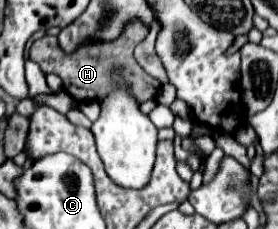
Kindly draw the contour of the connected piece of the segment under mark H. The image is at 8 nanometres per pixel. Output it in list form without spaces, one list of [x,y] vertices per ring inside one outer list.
[[[136,18],[134,22],[128,22],[128,24],[124,26],[122,34],[120,34],[116,40],[112,40],[112,42],[84,40],[84,42],[78,46],[78,50],[66,54],[64,50],[60,50],[56,36],[44,36],[44,38],[36,40],[36,42],[30,46],[28,56],[30,56],[30,60],[34,60],[34,62],[40,64],[40,70],[42,70],[44,74],[50,74],[50,72],[54,74],[54,72],[56,72],[56,74],[62,78],[62,82],[64,82],[64,90],[66,90],[70,96],[74,96],[78,102],[104,98],[104,96],[108,94],[108,90],[110,90],[110,78],[108,78],[108,74],[110,74],[110,70],[114,70],[114,68],[124,68],[124,80],[132,86],[134,96],[138,98],[138,102],[146,102],[146,100],[152,100],[152,98],[158,94],[158,88],[162,86],[162,82],[160,82],[158,78],[154,78],[154,76],[146,74],[146,72],[138,66],[138,62],[134,60],[134,56],[132,56],[134,48],[146,38],[146,34],[148,34],[148,28]]]

